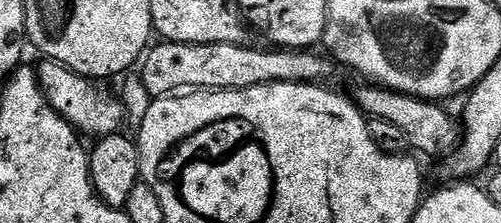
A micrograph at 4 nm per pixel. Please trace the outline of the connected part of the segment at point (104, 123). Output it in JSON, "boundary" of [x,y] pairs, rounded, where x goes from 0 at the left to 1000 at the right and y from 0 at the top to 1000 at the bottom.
{"boundary":[[[84,265],[80,283],[72,291],[74,345],[94,457],[136,556],[144,556],[156,596],[172,614],[178,605],[200,619],[232,610],[248,578],[242,574],[250,556],[248,475],[230,435],[210,430],[202,386],[188,372],[180,345],[144,323],[140,305],[130,305],[106,269]]]}

